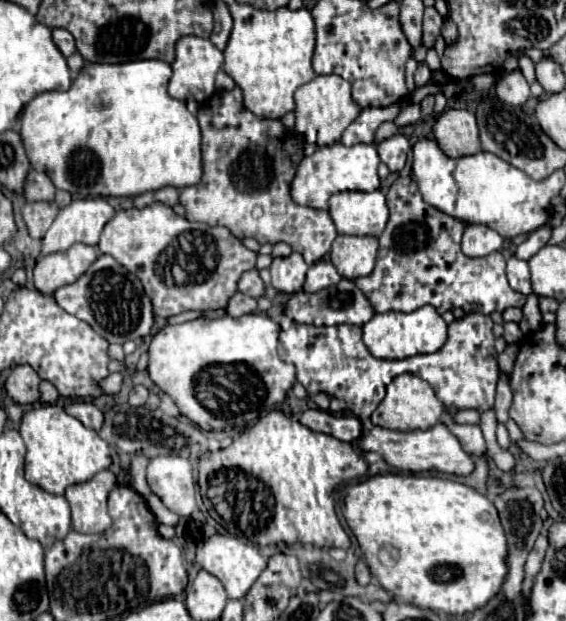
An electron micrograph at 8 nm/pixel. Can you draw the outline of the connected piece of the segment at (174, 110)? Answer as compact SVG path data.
M135 60L135 62L125 62L125 64L91 64L87 62L85 68L79 72L79 76L73 80L71 88L67 92L43 92L35 96L21 114L21 138L29 156L31 166L37 172L45 172L53 184L59 190L67 190L71 194L81 194L81 196L139 196L141 192L153 192L165 186L175 186L175 188L185 188L193 186L201 180L201 130L197 124L197 118L187 110L185 102L175 100L167 94L167 84L171 78L171 66L163 60Z

